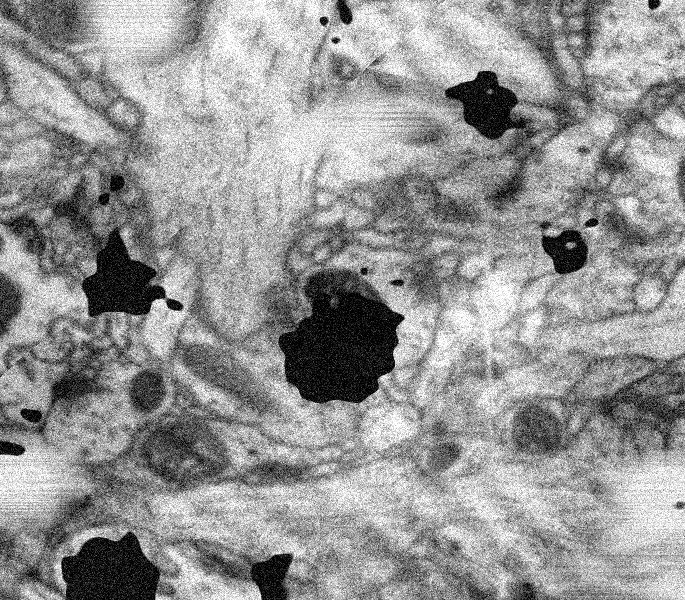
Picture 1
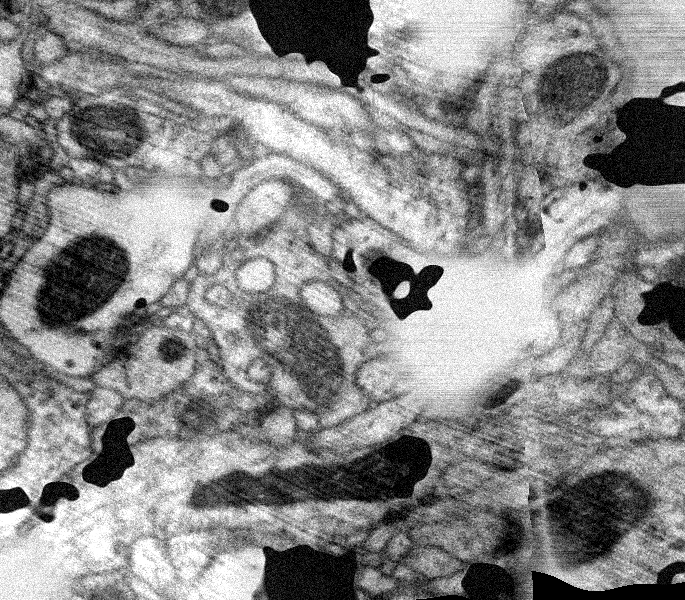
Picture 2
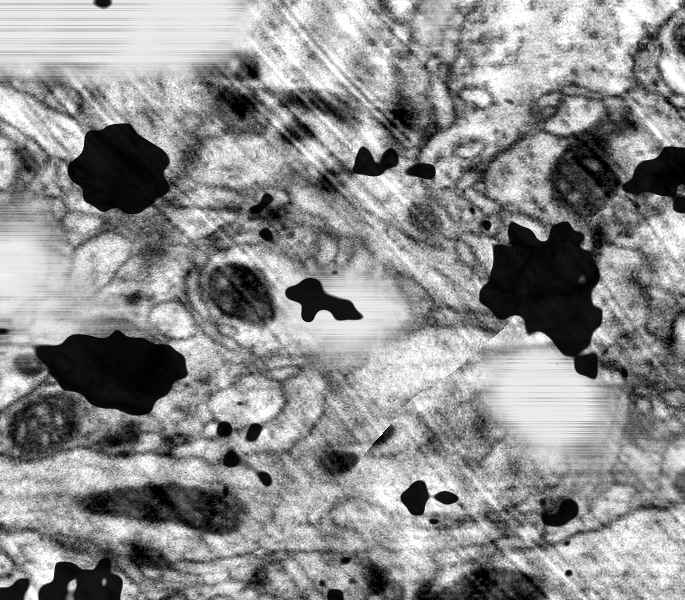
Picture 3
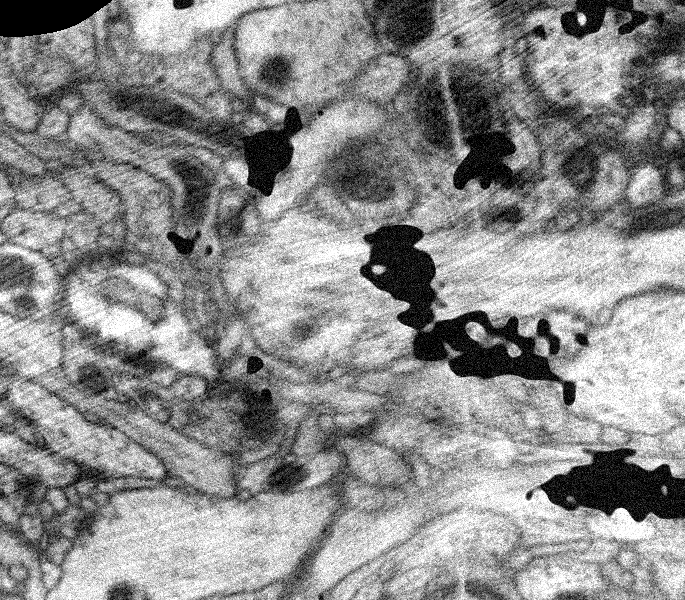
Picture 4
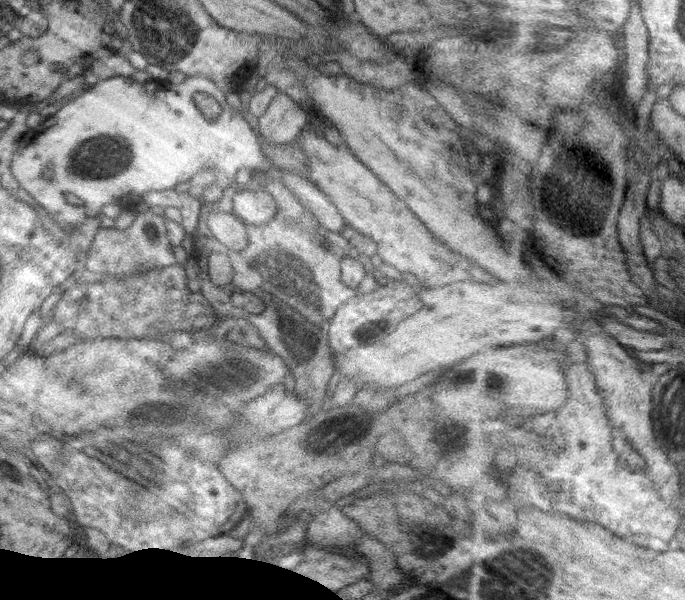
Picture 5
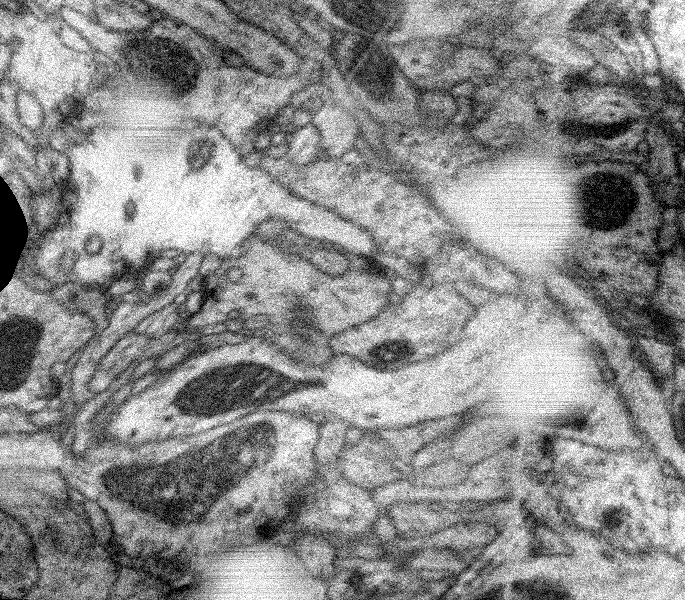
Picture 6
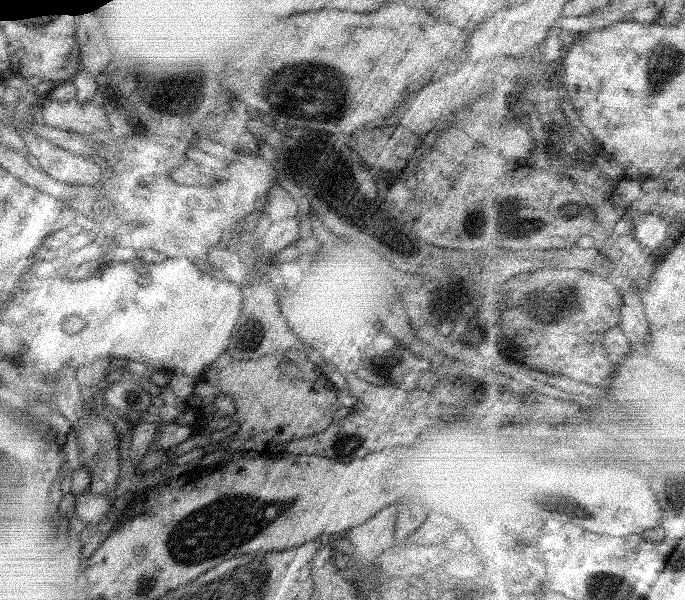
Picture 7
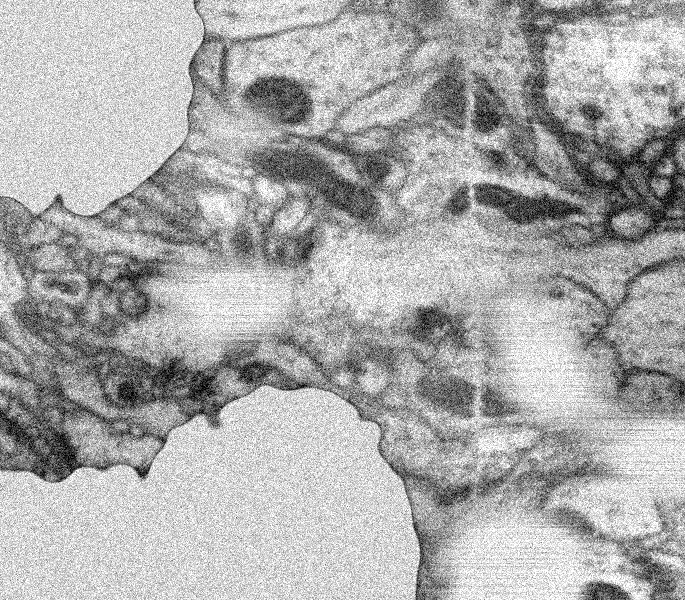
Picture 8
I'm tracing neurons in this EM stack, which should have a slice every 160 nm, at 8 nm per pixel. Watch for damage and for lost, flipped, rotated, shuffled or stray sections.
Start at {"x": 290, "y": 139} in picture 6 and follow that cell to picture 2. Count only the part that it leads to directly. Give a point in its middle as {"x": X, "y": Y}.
{"x": 258, "y": 209}

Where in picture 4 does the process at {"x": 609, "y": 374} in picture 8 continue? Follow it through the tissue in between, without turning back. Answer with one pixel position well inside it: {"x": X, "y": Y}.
{"x": 561, "y": 425}

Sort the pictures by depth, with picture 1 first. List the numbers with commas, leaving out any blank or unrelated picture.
1, 3, 2, 5, 6, 7, 8, 4

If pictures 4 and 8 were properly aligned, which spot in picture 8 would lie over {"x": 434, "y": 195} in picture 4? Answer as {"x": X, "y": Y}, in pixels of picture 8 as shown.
{"x": 434, "y": 166}

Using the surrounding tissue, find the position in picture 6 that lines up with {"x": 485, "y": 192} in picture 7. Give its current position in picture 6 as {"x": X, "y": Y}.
{"x": 549, "y": 97}

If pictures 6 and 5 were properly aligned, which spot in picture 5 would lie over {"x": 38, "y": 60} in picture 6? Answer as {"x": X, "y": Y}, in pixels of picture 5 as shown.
{"x": 76, "y": 32}

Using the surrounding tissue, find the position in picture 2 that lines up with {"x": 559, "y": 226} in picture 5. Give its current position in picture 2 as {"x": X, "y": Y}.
{"x": 549, "y": 140}

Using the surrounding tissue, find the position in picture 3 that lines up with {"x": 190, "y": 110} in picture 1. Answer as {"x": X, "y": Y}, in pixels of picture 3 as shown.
{"x": 106, "y": 107}

